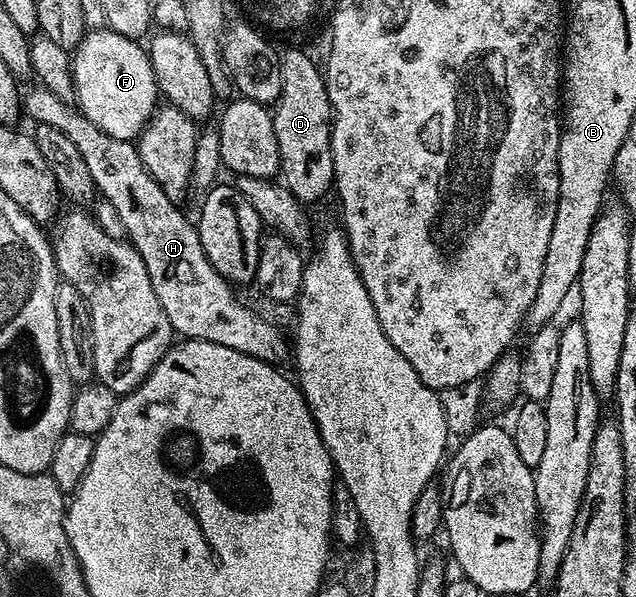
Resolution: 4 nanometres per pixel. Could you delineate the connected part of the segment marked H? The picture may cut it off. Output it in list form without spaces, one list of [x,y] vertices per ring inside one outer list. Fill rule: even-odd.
[[[33,86],[29,93],[24,93],[23,112],[38,125],[57,127],[75,142],[76,149],[87,162],[96,191],[111,202],[123,218],[127,239],[143,258],[151,286],[155,286],[155,298],[159,298],[159,306],[163,306],[163,314],[167,314],[167,322],[171,322],[178,337],[231,346],[231,350],[239,350],[239,354],[259,358],[274,366],[290,363],[291,344],[286,333],[264,321],[256,307],[248,308],[233,293],[236,292],[234,285],[224,280],[215,266],[211,266],[203,242],[199,242],[194,221],[188,220],[177,209],[180,207],[167,198],[159,182],[151,178],[147,166],[143,166],[139,158],[134,141],[103,134],[103,130],[99,130],[99,126],[95,126],[95,122],[88,120],[73,104],[63,102],[44,86]]]

